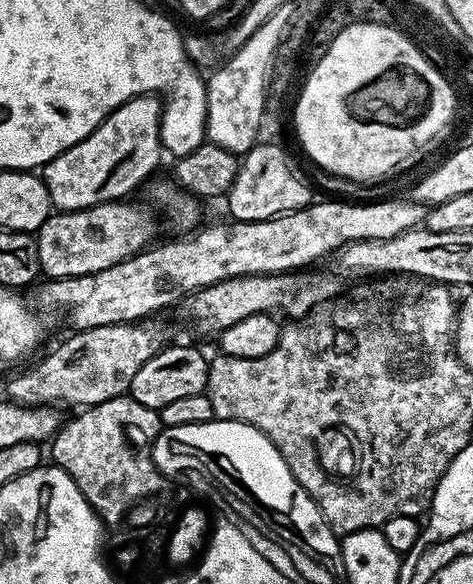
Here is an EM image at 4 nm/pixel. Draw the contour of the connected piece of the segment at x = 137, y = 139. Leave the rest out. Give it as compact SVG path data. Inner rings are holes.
M140 94L108 114L90 136L44 165L42 177L53 207L57 211L85 210L103 202L127 199L131 190L143 187L153 177L162 155L161 109L162 102L156 94Z

